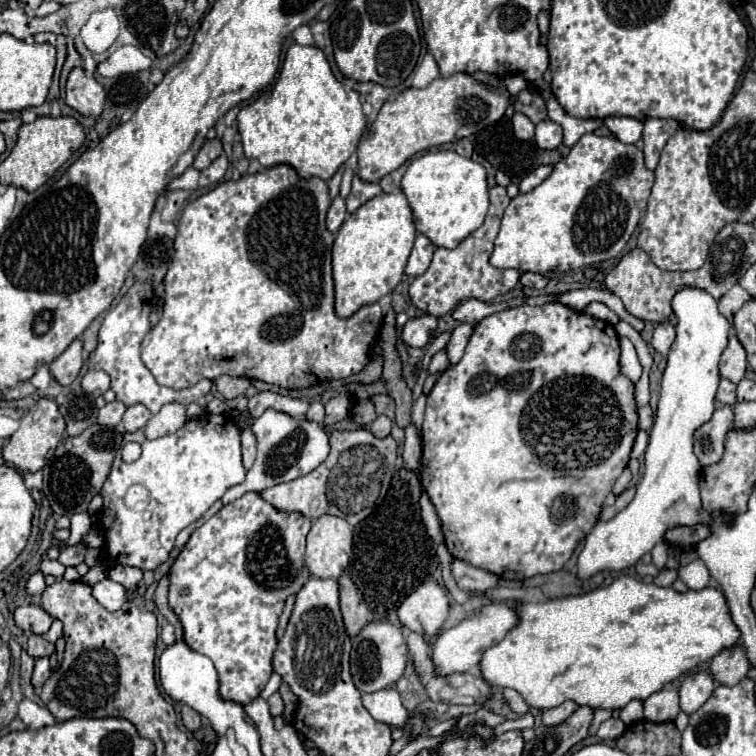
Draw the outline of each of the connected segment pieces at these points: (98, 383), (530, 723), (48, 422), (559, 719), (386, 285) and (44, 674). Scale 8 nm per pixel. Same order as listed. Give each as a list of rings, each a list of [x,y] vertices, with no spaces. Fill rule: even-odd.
[[[87,371],[81,379],[81,387],[89,395],[103,395],[109,389],[109,375],[105,371]]]
[[[527,712],[526,714],[524,714],[524,715],[520,716],[519,718],[517,718],[517,719],[515,719],[515,720],[506,720],[506,721],[504,721],[502,724],[498,725],[497,727],[495,727],[495,728],[494,728],[494,734],[493,734],[493,736],[490,738],[490,740],[488,740],[488,741],[487,741],[487,744],[489,743],[489,741],[491,741],[491,740],[493,740],[493,739],[495,739],[496,737],[498,737],[498,736],[502,735],[503,733],[505,733],[505,732],[507,732],[507,731],[510,731],[510,730],[520,730],[520,731],[521,731],[521,730],[526,729],[526,728],[533,728],[533,727],[534,727],[534,724],[535,724],[535,719],[534,719],[533,715],[532,715],[531,713],[529,713],[529,712]]]
[[[43,397],[21,419],[21,427],[13,433],[13,437],[5,445],[3,457],[9,465],[17,467],[21,473],[23,471],[39,471],[53,457],[59,441],[63,439],[63,433],[65,433],[65,419],[61,417],[57,403],[53,399]]]
[[[565,701],[565,703],[561,703],[559,707],[553,707],[553,709],[543,711],[543,723],[545,723],[547,727],[559,725],[559,723],[563,723],[575,709],[577,709],[577,705],[575,705],[573,701]]]
[[[381,193],[361,205],[341,225],[333,241],[333,281],[335,281],[335,313],[351,317],[359,307],[379,301],[395,289],[405,273],[405,265],[415,243],[411,207],[403,193]]]
[[[39,657],[39,659],[35,661],[35,669],[33,669],[33,677],[31,677],[33,687],[39,691],[39,689],[41,689],[41,685],[49,679],[49,675],[51,675],[49,659],[47,659],[47,657]]]

